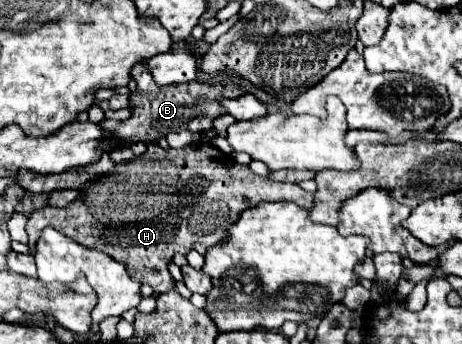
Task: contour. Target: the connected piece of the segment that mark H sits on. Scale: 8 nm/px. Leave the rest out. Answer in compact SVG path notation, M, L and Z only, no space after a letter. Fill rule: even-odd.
M197 141L183 149L161 149L157 143L151 143L141 157L115 165L111 173L93 179L87 189L79 191L79 197L69 207L43 207L33 211L27 221L31 253L35 251L41 231L55 227L75 243L89 249L93 247L117 261L133 259L133 265L127 267L131 279L151 285L155 293L163 293L173 289L167 271L173 253L189 253L191 249L205 253L225 239L229 225L233 225L247 207L261 201L293 201L305 209L313 205L313 193L303 191L295 183L275 183L269 177L253 175L247 165L235 163L233 157L205 143L207 141ZM159 167L167 177L159 177ZM183 221L185 227L195 227L197 237L189 237L189 233L183 235ZM189 239L199 239L199 243L185 243Z

